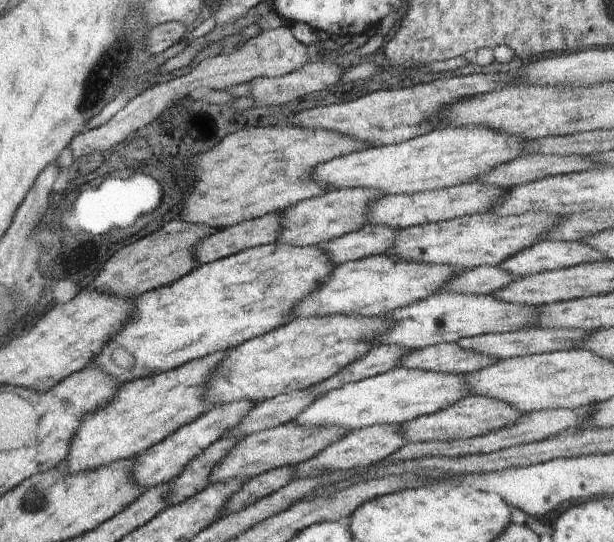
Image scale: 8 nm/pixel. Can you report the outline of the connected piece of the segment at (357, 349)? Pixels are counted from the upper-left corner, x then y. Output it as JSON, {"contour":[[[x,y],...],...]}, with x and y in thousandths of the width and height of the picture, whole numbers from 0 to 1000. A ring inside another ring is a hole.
{"contour":[[[542,581],[477,587],[445,611],[397,629],[373,646],[353,688],[339,703],[334,732],[350,749],[379,740],[427,742],[487,718],[505,716],[549,692],[559,677],[588,662],[601,644],[617,638],[611,622],[640,603],[637,585]]]}

